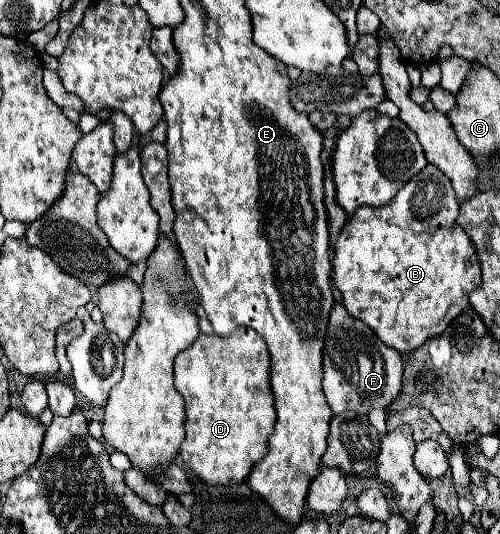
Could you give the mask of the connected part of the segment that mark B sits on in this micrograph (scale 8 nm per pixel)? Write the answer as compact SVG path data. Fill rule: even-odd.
M428 164L420 174L416 174L410 182L406 182L402 186L402 190L394 196L394 200L386 206L380 206L380 208L372 208L372 206L360 206L354 216L350 218L350 222L344 224L344 228L340 230L340 236L338 240L334 242L334 260L332 260L332 280L334 280L334 286L340 290L342 294L342 304L346 306L346 310L350 312L350 316L354 318L360 318L366 326L370 326L374 330L374 334L384 342L388 344L390 348L396 348L400 354L408 354L408 352L414 352L414 348L422 346L426 340L442 334L450 320L454 320L462 310L468 308L468 294L472 290L476 290L480 286L480 262L478 262L478 256L474 252L474 244L468 240L466 232L456 224L456 218L458 218L458 200L454 196L454 190L452 190L452 184L450 184L450 178L446 174L442 174L436 166Z

